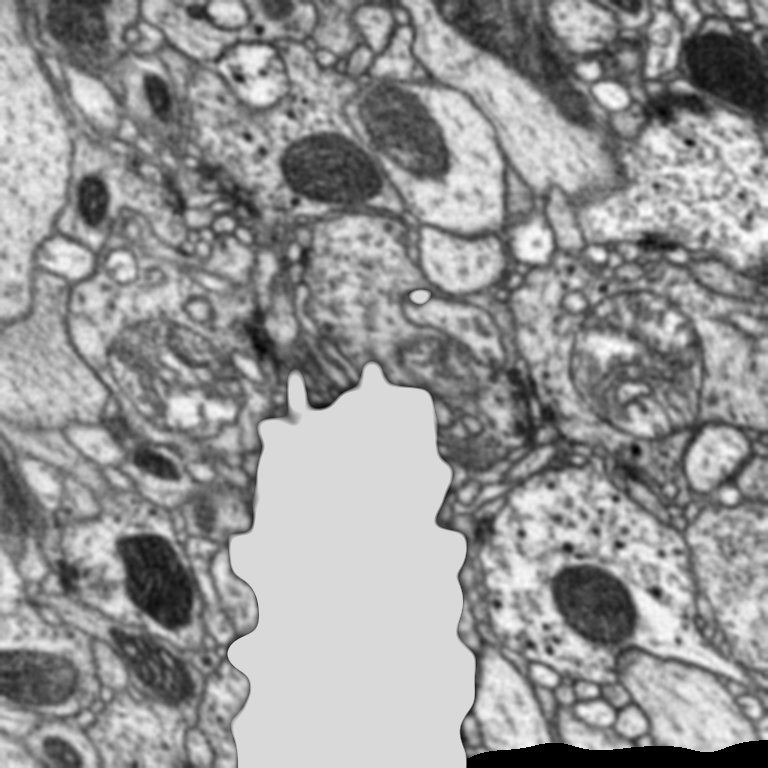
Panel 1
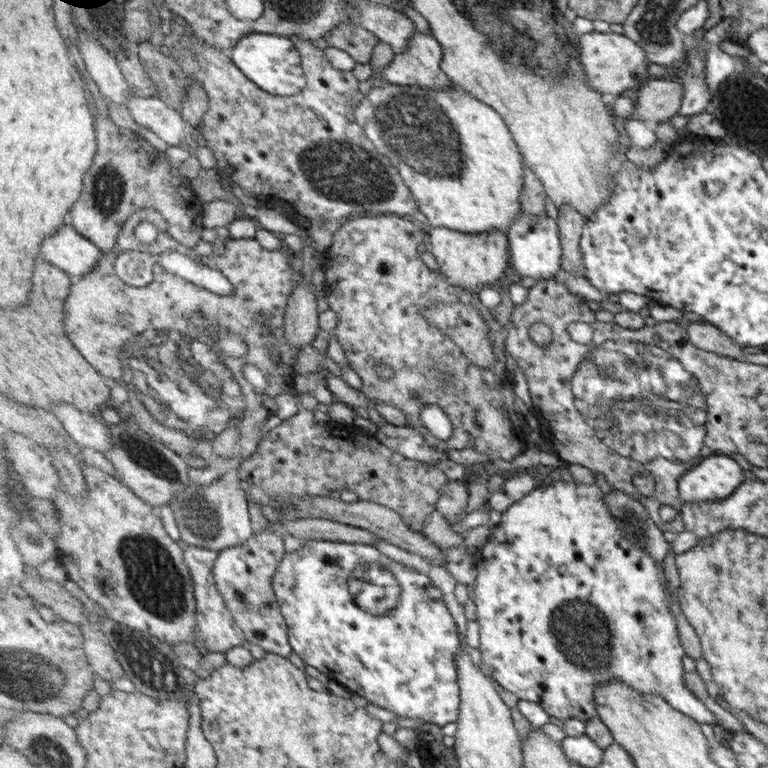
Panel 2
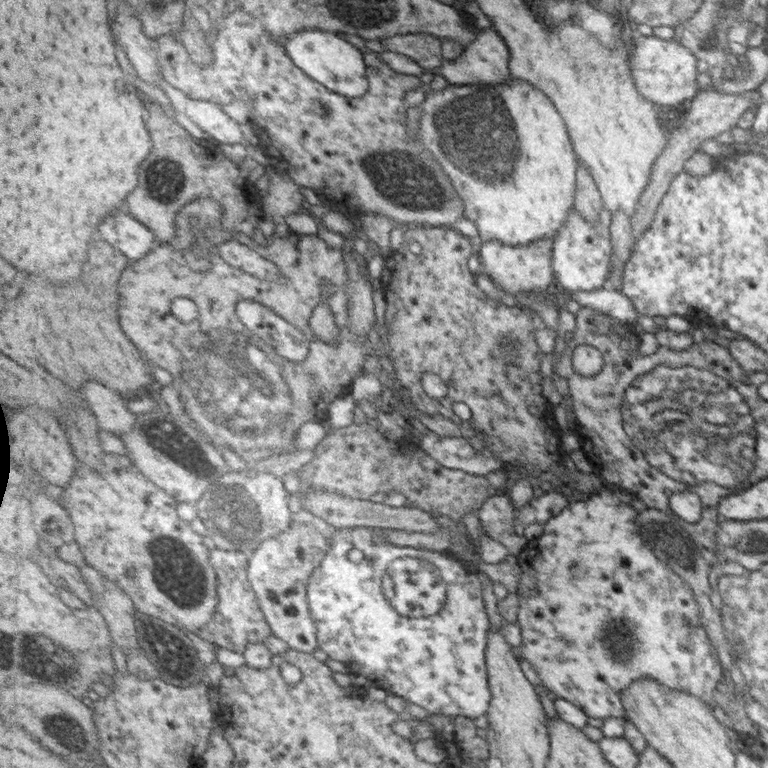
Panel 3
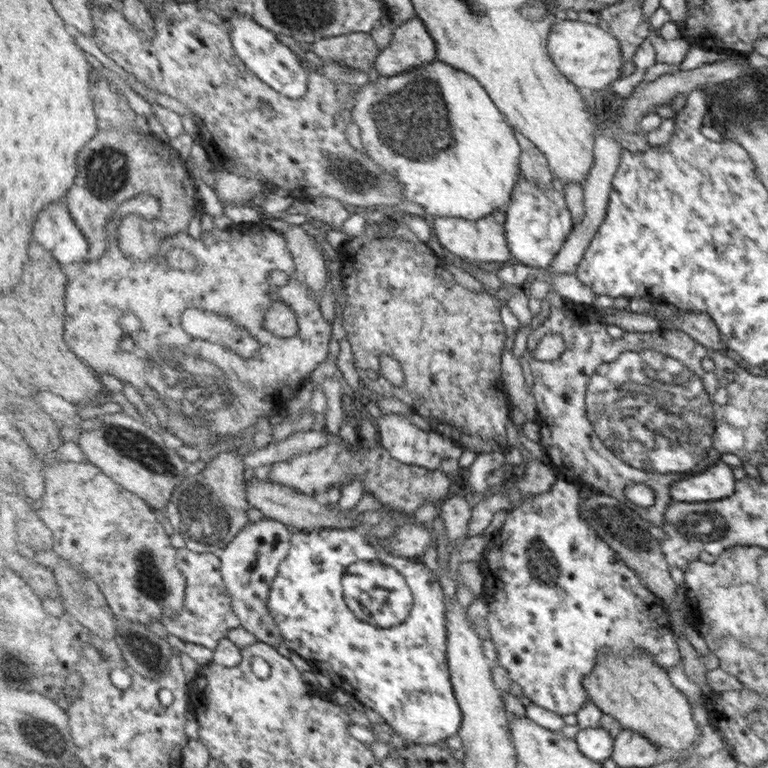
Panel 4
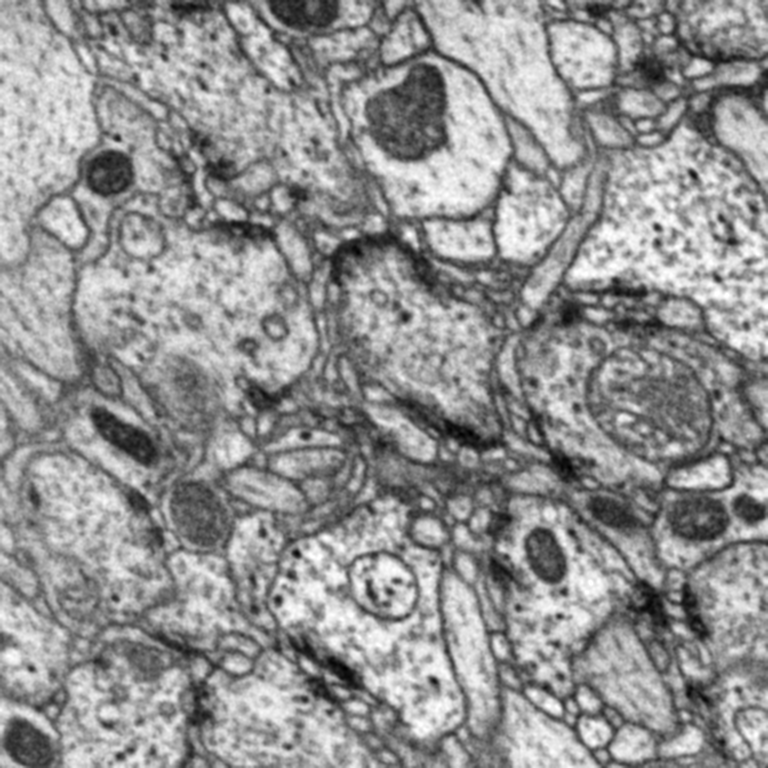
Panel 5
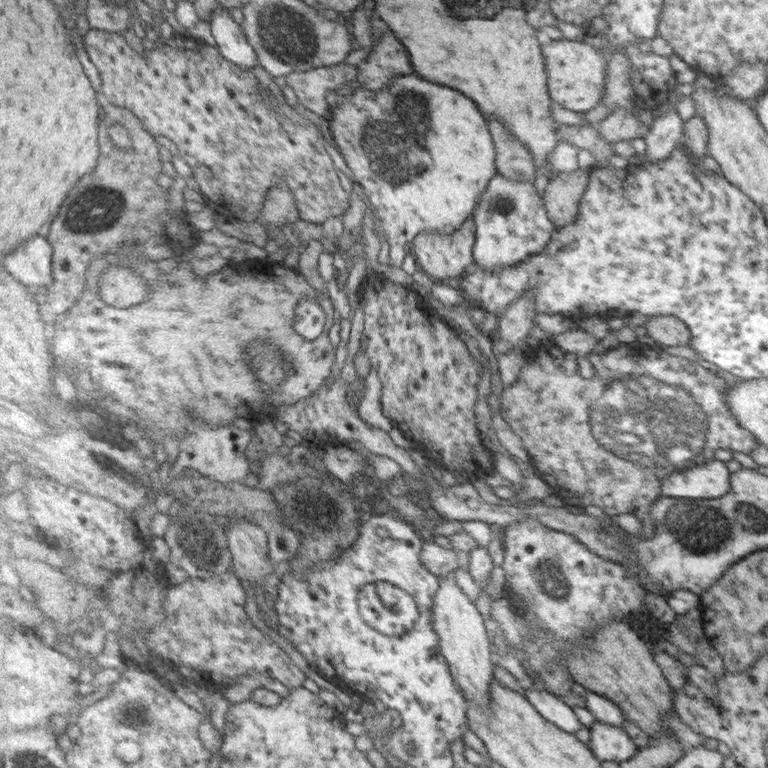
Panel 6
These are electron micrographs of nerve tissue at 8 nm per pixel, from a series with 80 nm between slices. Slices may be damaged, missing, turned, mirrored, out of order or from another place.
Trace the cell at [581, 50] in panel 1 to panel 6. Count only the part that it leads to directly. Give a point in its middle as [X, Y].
[578, 74]

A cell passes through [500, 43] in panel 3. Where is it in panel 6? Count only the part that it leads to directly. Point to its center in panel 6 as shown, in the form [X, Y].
[388, 59]

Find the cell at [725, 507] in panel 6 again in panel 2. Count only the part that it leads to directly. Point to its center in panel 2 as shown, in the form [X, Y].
[764, 508]

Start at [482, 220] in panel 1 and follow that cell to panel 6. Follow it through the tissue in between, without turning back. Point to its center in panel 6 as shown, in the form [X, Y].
[420, 156]

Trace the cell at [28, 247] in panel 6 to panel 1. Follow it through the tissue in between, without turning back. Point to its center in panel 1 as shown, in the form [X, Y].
[63, 256]

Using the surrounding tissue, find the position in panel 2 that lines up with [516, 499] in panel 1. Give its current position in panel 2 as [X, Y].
[512, 519]

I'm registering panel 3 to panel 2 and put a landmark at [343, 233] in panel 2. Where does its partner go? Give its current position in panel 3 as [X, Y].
[401, 242]

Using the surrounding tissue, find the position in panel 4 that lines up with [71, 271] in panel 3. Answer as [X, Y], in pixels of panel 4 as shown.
[13, 290]

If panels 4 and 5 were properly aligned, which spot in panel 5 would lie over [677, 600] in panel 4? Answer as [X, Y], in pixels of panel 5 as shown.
[676, 596]

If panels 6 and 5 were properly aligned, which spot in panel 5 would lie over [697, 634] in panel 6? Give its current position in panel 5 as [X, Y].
[681, 615]

